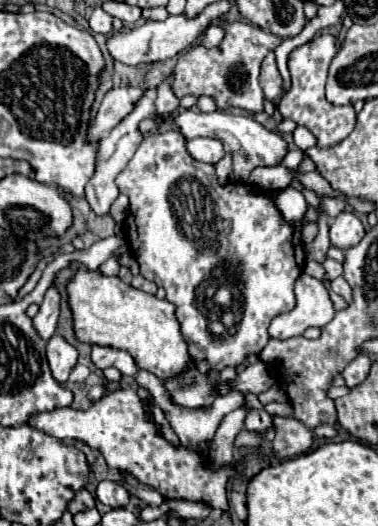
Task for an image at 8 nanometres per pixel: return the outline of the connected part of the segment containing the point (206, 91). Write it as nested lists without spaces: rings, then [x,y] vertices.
[[[219,18],[219,26],[225,32],[219,46],[205,48],[201,42],[197,42],[177,58],[171,72],[171,88],[177,98],[183,98],[187,94],[211,96],[219,110],[239,108],[251,114],[261,114],[265,98],[259,86],[259,68],[267,52],[275,50],[281,40],[279,36],[271,36],[271,32],[263,32],[259,26],[253,26],[249,22],[231,22],[227,18]]]

